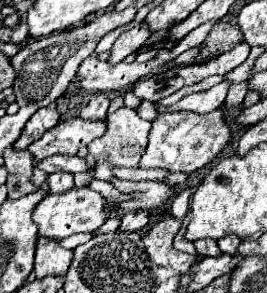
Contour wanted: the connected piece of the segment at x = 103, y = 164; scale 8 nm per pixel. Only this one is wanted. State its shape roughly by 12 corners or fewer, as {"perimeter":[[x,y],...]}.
{"perimeter":[[133,108],[107,116],[107,130],[87,148],[93,180],[113,168],[137,168],[151,122]]}

